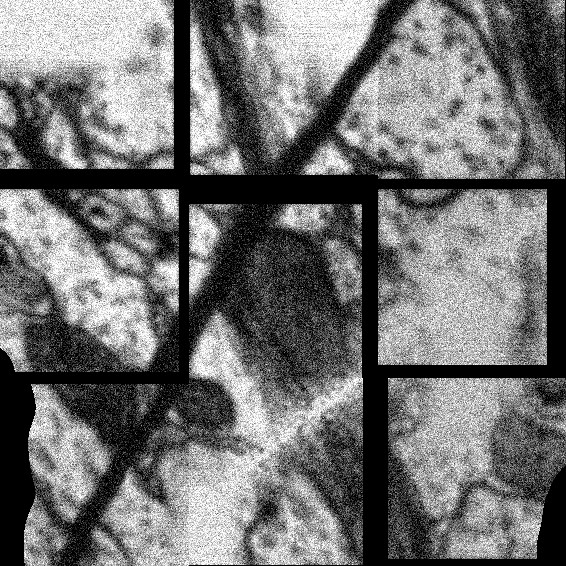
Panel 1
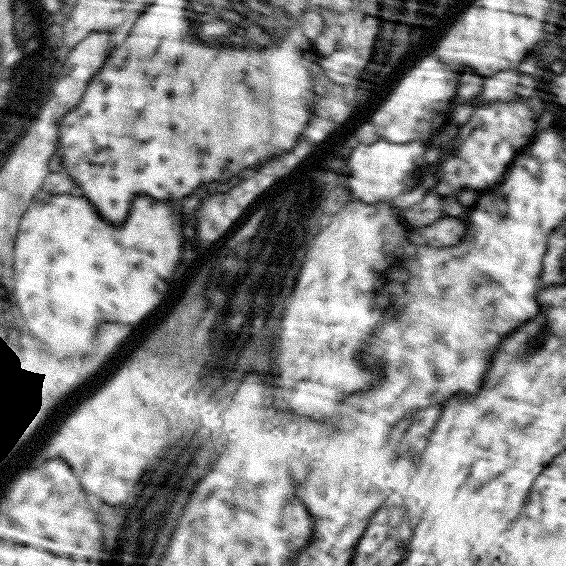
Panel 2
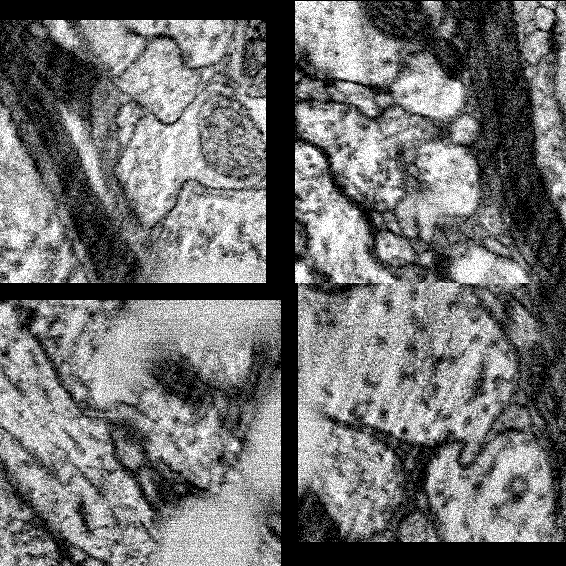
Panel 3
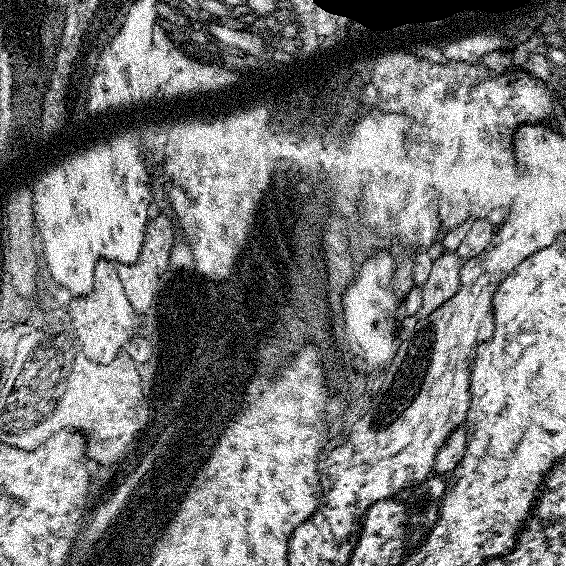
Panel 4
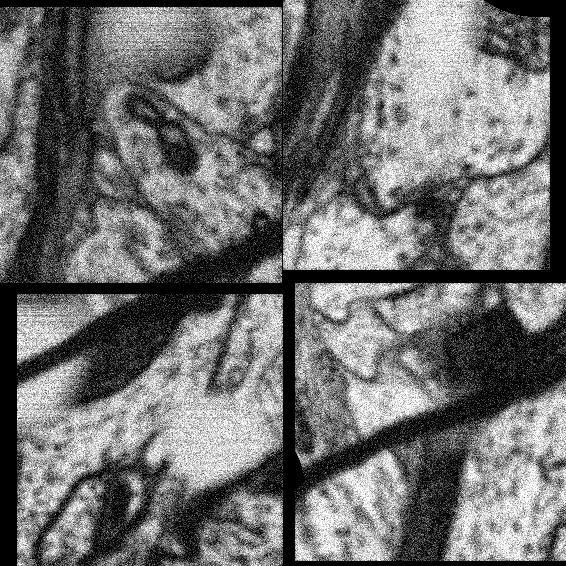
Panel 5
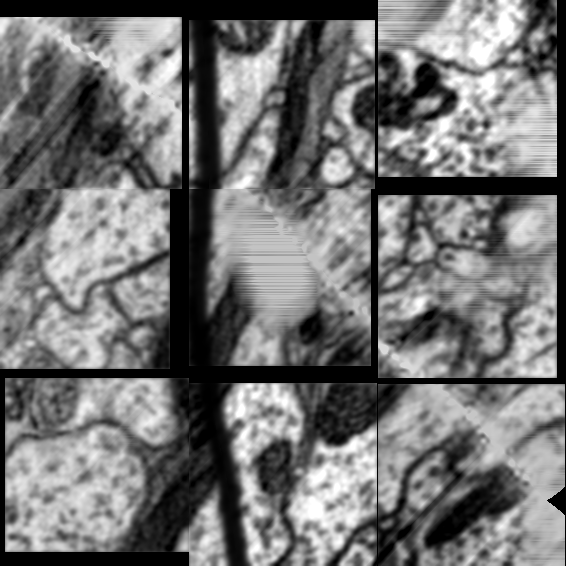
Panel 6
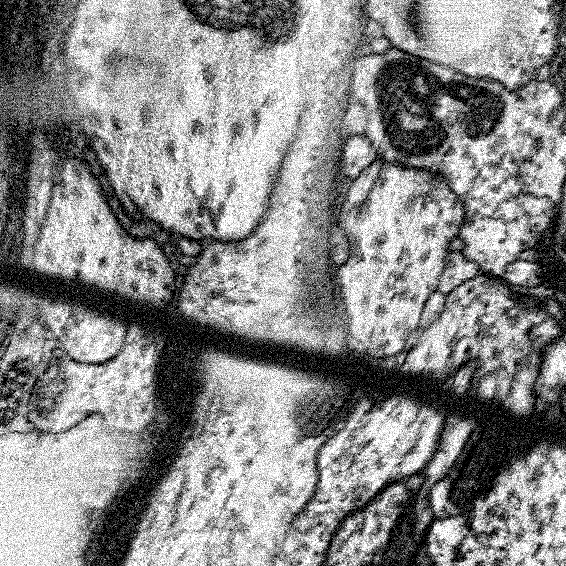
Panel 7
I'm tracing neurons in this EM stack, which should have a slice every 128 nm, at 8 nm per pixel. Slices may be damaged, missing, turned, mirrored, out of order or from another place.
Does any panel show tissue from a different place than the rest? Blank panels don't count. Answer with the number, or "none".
none

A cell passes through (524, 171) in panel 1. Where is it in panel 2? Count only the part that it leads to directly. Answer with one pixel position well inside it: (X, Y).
(59, 183)

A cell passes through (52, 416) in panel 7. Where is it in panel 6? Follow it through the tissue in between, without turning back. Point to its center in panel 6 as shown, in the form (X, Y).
(137, 397)

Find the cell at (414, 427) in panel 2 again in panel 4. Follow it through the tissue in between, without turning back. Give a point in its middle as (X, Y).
(451, 454)

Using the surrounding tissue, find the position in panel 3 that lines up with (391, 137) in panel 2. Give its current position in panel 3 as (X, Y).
(440, 147)

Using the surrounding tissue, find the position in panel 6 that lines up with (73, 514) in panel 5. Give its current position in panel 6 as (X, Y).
(345, 564)

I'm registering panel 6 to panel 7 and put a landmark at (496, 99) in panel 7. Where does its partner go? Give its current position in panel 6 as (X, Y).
(467, 72)

